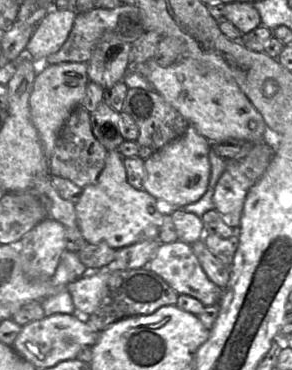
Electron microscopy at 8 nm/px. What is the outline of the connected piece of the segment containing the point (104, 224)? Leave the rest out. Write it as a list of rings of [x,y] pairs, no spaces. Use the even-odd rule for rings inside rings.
[[[119,149],[108,152],[105,167],[97,181],[82,189],[80,199],[74,207],[78,218],[78,226],[86,243],[95,245],[104,242],[116,250],[144,240],[158,239],[163,213],[170,215],[174,210],[180,209],[175,207],[169,209],[169,205],[165,201],[157,200],[143,189],[133,188],[127,181],[124,157]]]

